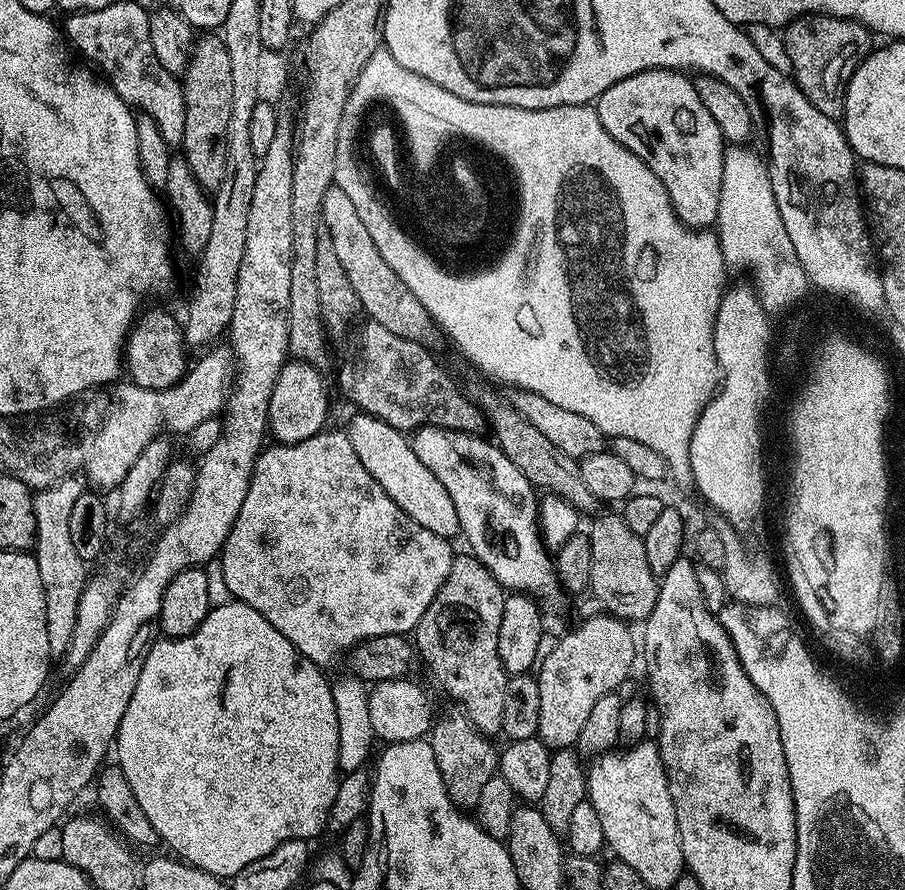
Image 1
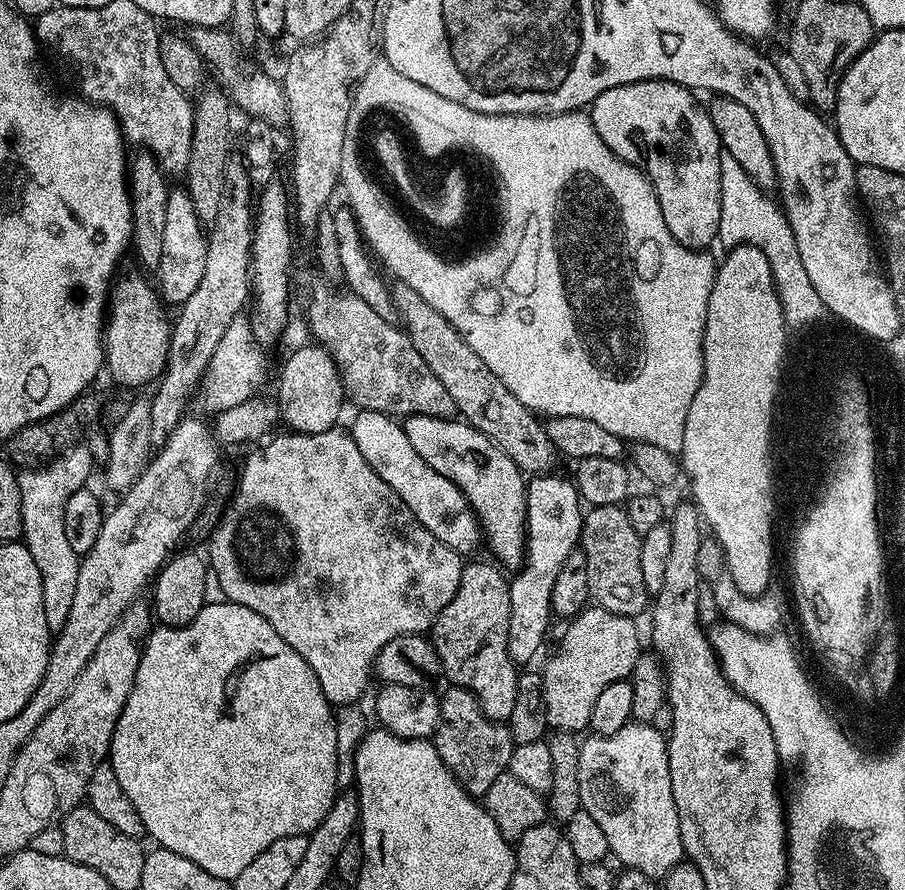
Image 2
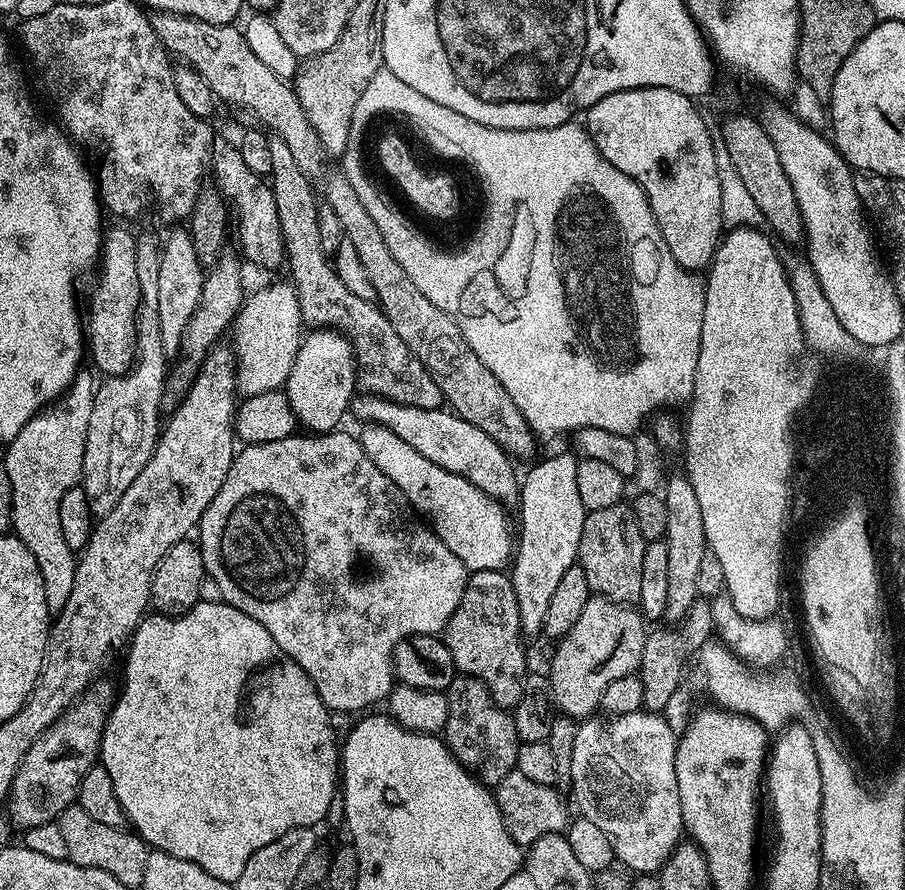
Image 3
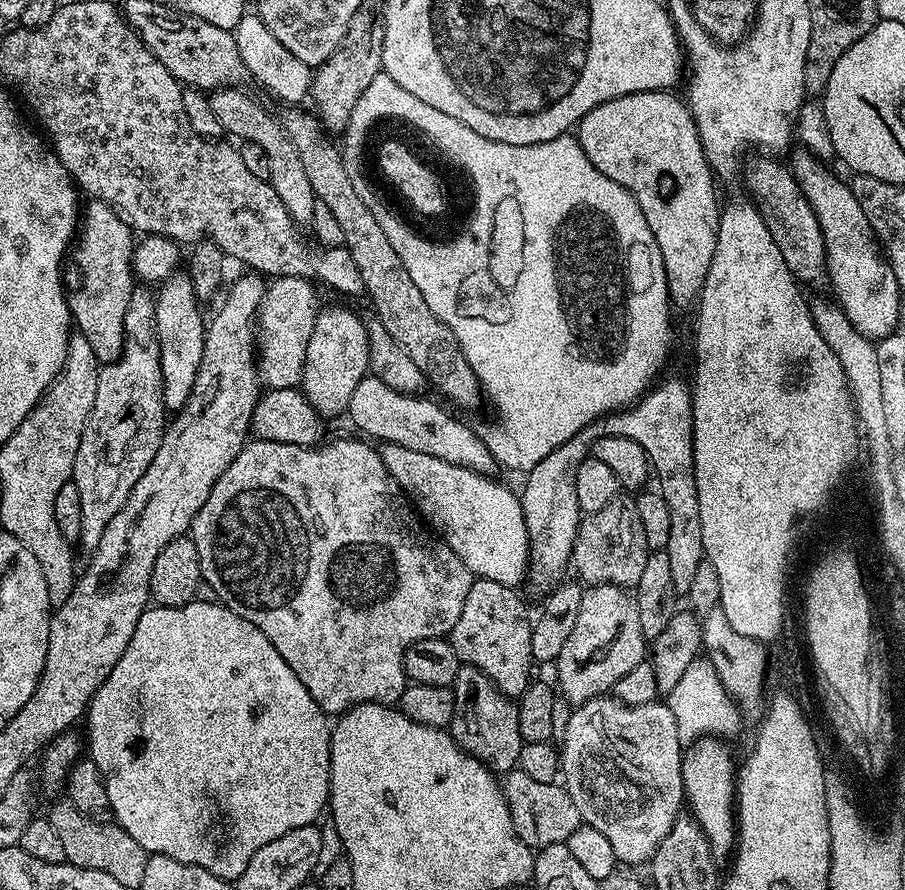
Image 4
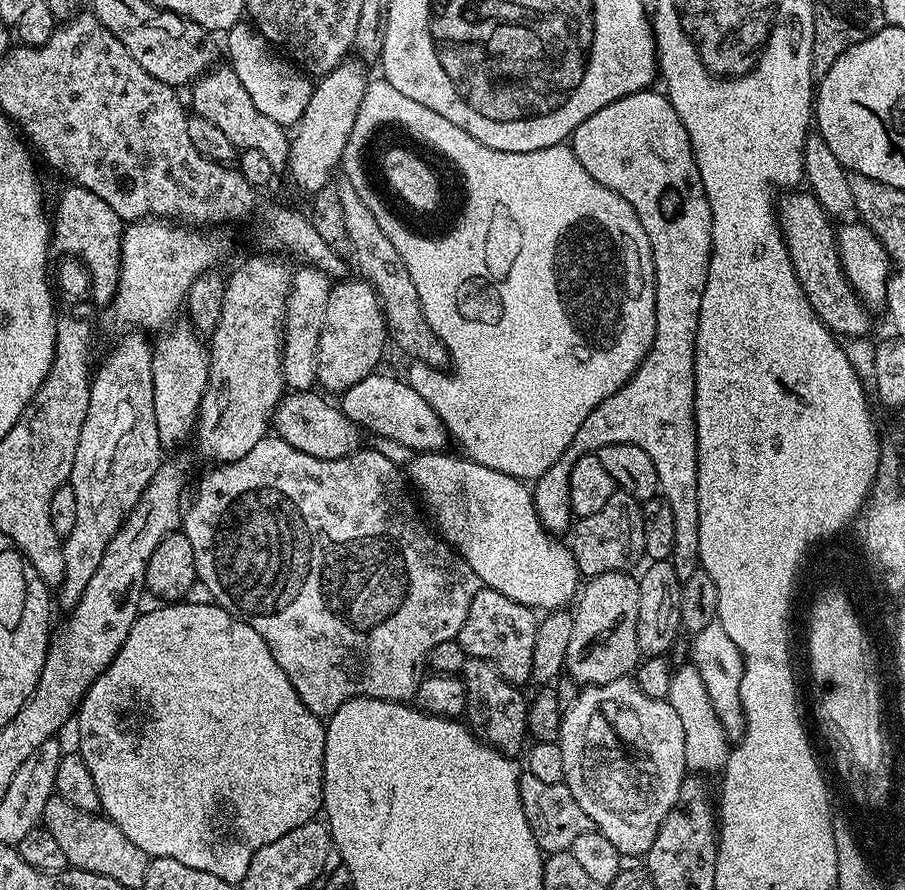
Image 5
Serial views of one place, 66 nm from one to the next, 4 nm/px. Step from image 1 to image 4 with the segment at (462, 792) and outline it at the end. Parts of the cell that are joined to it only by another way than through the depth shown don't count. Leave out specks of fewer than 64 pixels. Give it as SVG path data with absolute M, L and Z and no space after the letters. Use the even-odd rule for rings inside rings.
M461 664L451 684L454 694L454 718L450 731L454 742L468 756L478 758L493 774L507 774L517 767L524 739L518 726L518 703L513 697L502 694L482 670Z

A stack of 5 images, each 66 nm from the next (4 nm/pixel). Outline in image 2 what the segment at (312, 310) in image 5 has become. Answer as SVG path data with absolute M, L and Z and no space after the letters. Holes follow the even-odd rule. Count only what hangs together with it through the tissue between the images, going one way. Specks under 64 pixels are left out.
M243 315L236 316L230 322L230 330L222 334L218 341L218 350L214 350L214 358L206 366L204 376L198 385L200 404L209 414L225 412L230 406L238 406L238 402L246 402L251 396L261 391L260 383L268 376L268 360L264 357L265 349L252 337L249 321Z

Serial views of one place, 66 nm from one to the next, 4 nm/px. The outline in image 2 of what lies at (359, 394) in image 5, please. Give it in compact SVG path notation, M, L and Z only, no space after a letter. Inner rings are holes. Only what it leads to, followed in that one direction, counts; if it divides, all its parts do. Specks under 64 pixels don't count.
M410 416L403 421L410 446L426 462L434 466L442 478L450 478L462 490L468 505L480 522L483 543L492 551L491 559L505 569L519 569L526 555L526 487L525 473L521 472L486 434L460 418L443 420L429 416Z

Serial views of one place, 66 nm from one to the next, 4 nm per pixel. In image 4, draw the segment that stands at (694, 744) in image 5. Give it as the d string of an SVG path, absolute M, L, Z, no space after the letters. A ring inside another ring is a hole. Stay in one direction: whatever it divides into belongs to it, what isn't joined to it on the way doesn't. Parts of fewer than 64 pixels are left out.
M706 656L696 657L694 662L690 662L689 669L682 674L681 681L674 686L674 690L666 694L666 703L675 716L681 745L691 745L706 735L731 740L730 738L743 731L742 711L730 697L712 662ZM700 664L704 664L704 668L712 672L712 680L704 676L704 668L700 668Z

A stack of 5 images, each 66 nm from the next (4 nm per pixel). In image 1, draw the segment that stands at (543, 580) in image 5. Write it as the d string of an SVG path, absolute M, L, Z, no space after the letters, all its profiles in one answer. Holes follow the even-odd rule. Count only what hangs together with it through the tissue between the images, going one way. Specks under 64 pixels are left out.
M367 414L357 415L357 420L352 420L346 425L346 431L350 438L350 446L354 446L354 454L366 466L370 478L398 502L398 506L418 526L426 526L434 534L445 538L452 538L460 532L458 514L454 510L454 502L450 502L450 494L446 494L446 486L418 462L418 454L414 454L409 437L381 420L374 420Z

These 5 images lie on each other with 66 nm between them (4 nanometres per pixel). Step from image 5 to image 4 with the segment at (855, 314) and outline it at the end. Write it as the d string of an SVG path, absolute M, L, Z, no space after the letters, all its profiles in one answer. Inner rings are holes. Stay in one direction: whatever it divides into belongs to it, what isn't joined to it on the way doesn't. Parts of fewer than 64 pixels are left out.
M752 154L747 157L742 177L752 195L749 196L751 203L760 211L762 222L766 222L766 230L770 230L770 238L774 238L786 266L790 266L792 277L804 286L823 285L828 278L828 263L822 226L818 226L818 218L810 202L806 202L806 194L802 194L802 186L793 176L791 167L776 160L779 159L772 154Z

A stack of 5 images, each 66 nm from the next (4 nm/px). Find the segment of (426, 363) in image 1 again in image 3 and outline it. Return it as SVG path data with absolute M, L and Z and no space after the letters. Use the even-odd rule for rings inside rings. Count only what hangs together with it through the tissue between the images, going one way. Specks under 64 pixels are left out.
M279 138L270 139L270 187L280 222L282 246L286 251L286 268L292 271L290 282L296 287L298 306L309 329L330 328L347 336L356 358L357 385L369 396L381 396L390 402L418 406L422 410L439 408L445 403L438 382L414 358L410 346L398 338L394 326L383 310L371 300L358 298L338 278L329 253L322 250L322 234L318 234L318 196L313 181L298 166L290 146Z

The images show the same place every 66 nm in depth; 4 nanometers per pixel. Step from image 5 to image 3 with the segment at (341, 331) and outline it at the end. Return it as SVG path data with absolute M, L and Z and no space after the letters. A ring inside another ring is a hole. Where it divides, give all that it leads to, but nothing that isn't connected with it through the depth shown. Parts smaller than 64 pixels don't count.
M317 328L309 331L300 341L300 349L294 358L294 366L290 366L288 380L282 389L288 396L290 406L296 414L296 419L304 424L309 433L319 434L330 432L341 427L344 415L349 415L352 401L358 392L356 382L356 358L352 350L352 343L347 336L330 328Z

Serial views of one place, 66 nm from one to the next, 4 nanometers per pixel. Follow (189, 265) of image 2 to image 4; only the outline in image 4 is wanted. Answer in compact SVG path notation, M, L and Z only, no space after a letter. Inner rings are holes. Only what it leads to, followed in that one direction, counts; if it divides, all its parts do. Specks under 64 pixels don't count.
M177 270L159 285L156 297L156 321L160 343L160 365L162 366L162 394L164 407L179 410L190 398L198 366L202 362L206 316L200 313L201 301L194 294L192 280L187 271ZM160 288L160 292L159 292Z

